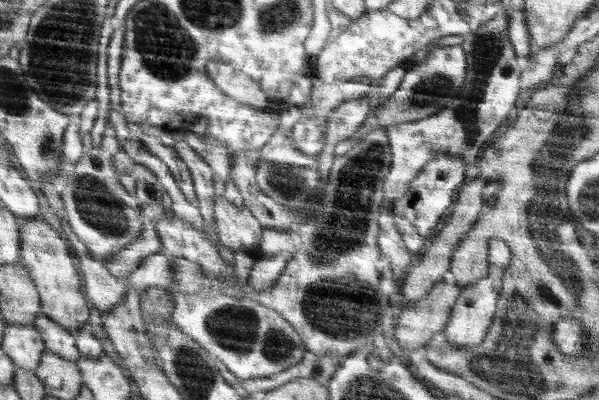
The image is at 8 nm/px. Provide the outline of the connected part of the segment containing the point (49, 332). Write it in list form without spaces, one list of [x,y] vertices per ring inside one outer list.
[[[41,312],[33,325],[40,332],[43,342],[46,344],[46,351],[54,352],[66,361],[74,363],[81,356],[75,336],[62,325],[50,321],[50,318]]]

